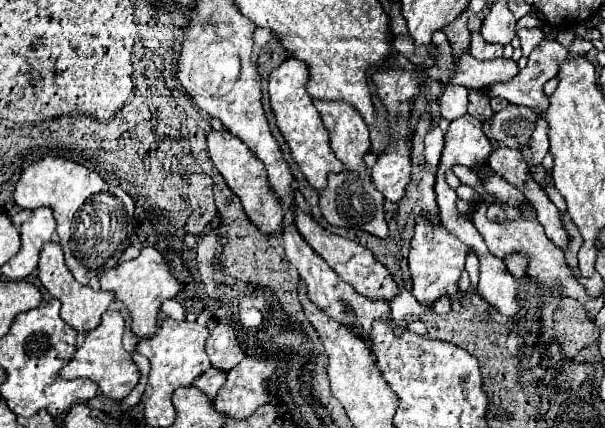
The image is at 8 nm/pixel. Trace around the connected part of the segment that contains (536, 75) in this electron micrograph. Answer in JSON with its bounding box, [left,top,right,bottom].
[486,40,568,114]

